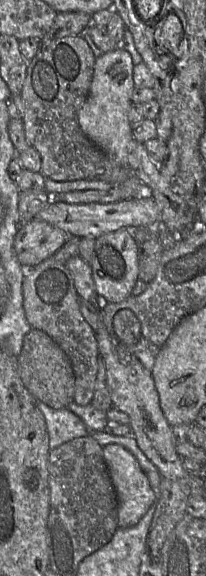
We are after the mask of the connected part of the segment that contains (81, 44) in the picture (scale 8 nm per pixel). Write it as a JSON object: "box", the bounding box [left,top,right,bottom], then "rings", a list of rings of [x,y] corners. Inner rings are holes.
{"box":[20,36,133,184],"rings":[[[66,36],[42,43],[36,55],[28,61],[26,78],[20,96],[24,103],[24,133],[28,146],[34,147],[41,157],[40,171],[54,181],[99,180],[109,184],[121,184],[133,175],[126,168],[113,161],[104,151],[82,132],[77,114],[89,94],[96,55],[82,36]]]}

